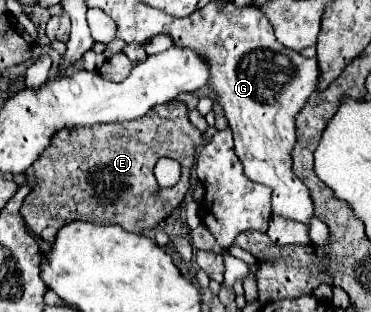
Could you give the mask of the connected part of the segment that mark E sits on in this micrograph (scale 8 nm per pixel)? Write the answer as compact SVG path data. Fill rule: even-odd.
M181 102L159 104L151 108L141 120L129 122L113 122L113 124L95 124L89 128L71 128L61 130L53 136L51 144L41 152L41 156L33 162L33 166L25 172L29 182L37 182L31 194L21 204L21 216L27 228L53 244L57 230L69 224L71 220L85 220L93 224L117 224L127 232L141 234L143 228L159 226L171 212L181 204L185 192L189 190L189 172L195 162L195 148L203 142L203 134L187 118L187 106ZM169 156L181 164L181 180L173 188L157 188L157 180L153 176L153 168L159 158Z

